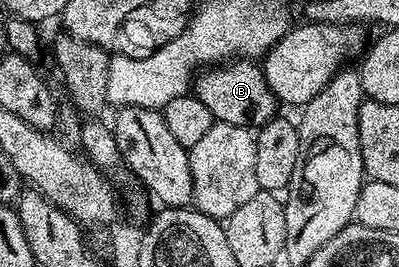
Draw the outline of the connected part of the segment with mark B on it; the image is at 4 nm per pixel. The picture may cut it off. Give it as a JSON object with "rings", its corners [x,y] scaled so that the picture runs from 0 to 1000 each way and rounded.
{"rings":[[[571,232],[559,247],[524,251],[489,288],[486,356],[526,408],[534,453],[556,464],[647,487],[697,434],[692,356],[667,307],[659,251],[642,232]]]}

